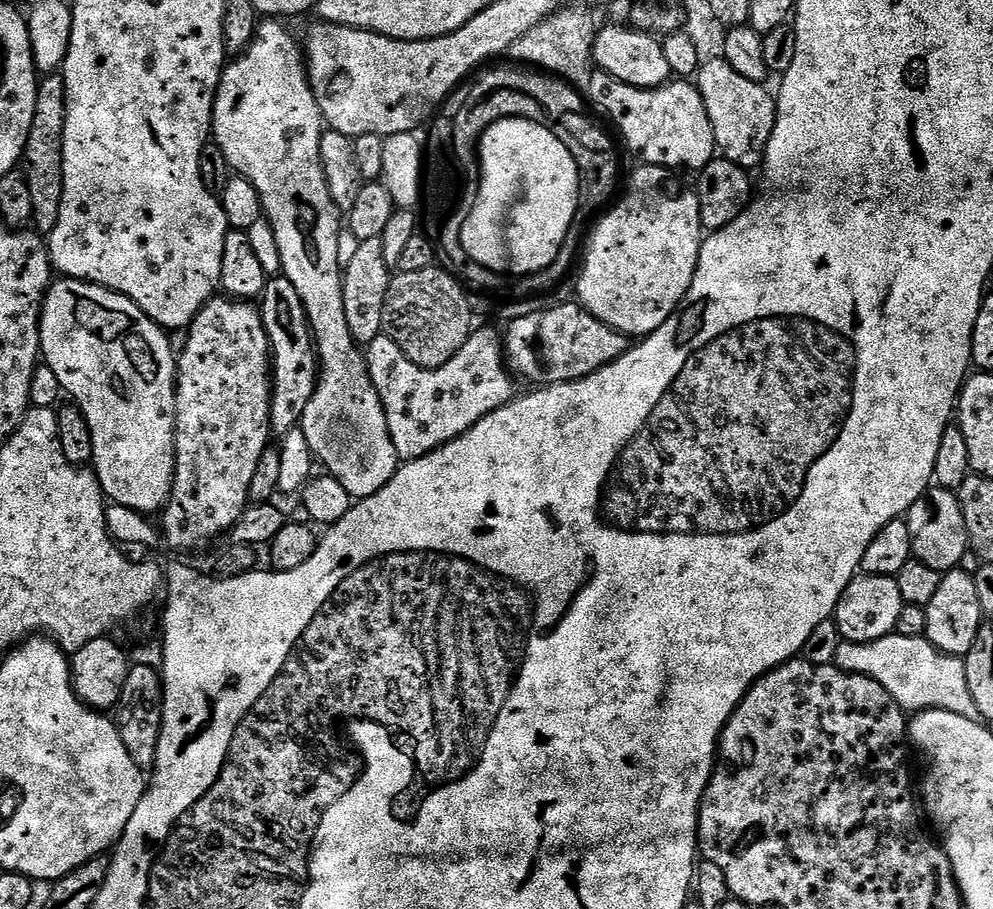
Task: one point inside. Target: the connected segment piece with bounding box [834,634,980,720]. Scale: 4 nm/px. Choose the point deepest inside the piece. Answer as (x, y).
(918, 676)

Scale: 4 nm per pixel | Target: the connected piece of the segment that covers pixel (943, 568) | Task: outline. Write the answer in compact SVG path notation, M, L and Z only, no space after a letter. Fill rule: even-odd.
M929 487L928 491L918 498L918 502L910 506L906 519L910 530L912 555L915 559L921 560L923 564L942 574L959 569L963 565L960 563L963 562L964 555L969 555L970 545L960 498L953 489Z

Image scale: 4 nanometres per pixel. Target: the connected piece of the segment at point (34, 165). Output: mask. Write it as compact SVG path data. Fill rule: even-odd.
M48 74L39 81L36 89L36 113L32 129L28 135L28 145L24 148L26 177L33 199L34 224L41 233L47 234L58 222L60 199L64 193L64 123L66 122L66 94L64 77ZM56 75L56 76L52 76Z

